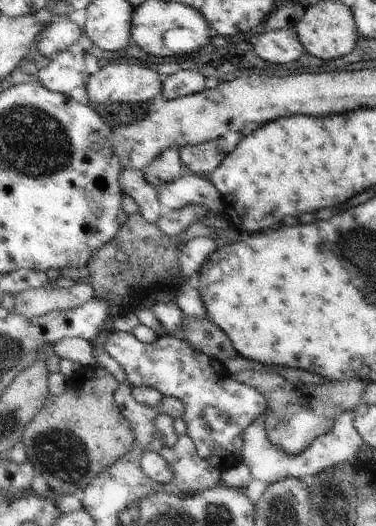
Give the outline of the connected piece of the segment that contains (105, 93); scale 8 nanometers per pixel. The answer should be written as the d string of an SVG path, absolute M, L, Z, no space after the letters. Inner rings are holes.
M108 63L88 77L85 89L92 106L133 102L149 104L159 97L162 81L156 71L138 65Z

